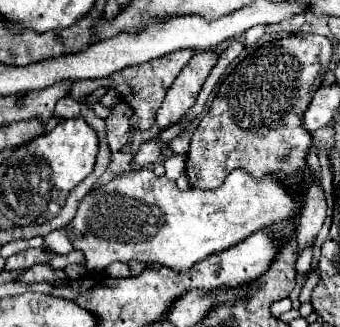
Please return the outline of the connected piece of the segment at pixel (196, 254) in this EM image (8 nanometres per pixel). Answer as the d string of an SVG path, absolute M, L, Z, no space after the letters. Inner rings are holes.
M309 167L303 169L305 179L297 189L289 187L285 181L281 181L275 175L263 175L263 177L251 177L247 169L235 169L229 173L225 183L213 191L203 191L203 189L187 189L179 191L177 185L163 177L153 175L151 169L139 169L131 171L127 175L115 177L107 185L95 185L79 203L77 215L73 217L73 233L71 241L75 249L81 249L87 257L87 269L91 271L103 271L107 265L121 261L141 261L141 263L159 263L167 265L171 269L187 271L191 265L197 261L207 259L213 253L219 253L223 249L229 249L249 235L267 229L269 225L281 223L281 221L291 221L301 215L301 209L305 205L309 185L311 185L311 175Z

